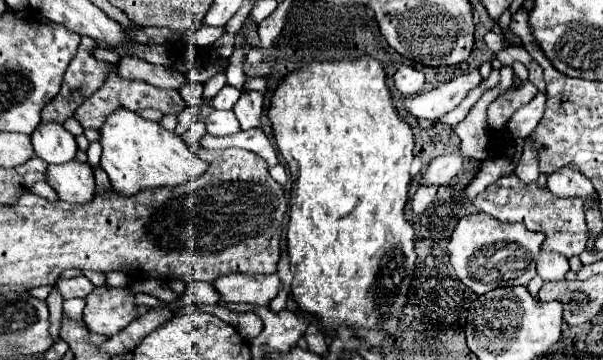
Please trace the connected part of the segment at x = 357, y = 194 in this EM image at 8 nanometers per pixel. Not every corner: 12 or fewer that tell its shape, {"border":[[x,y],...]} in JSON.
{"border":[[384,65],[272,91],[292,293],[396,331],[414,135]]}

